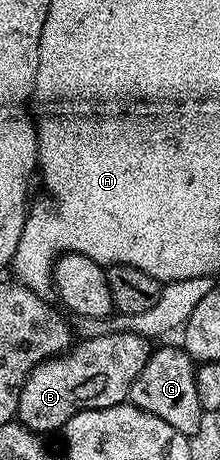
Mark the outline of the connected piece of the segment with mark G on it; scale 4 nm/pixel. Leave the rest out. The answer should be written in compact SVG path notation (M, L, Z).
M153 348L148 354L148 362L146 367L142 367L142 371L138 375L138 379L134 379L132 384L132 392L130 394L131 404L138 406L142 411L146 411L150 415L154 415L158 419L162 419L166 423L170 423L170 427L174 427L178 431L182 431L185 437L195 438L195 433L200 429L200 417L202 418L202 410L198 403L198 387L196 386L196 365L191 357L184 352L183 348L176 349L156 349Z

